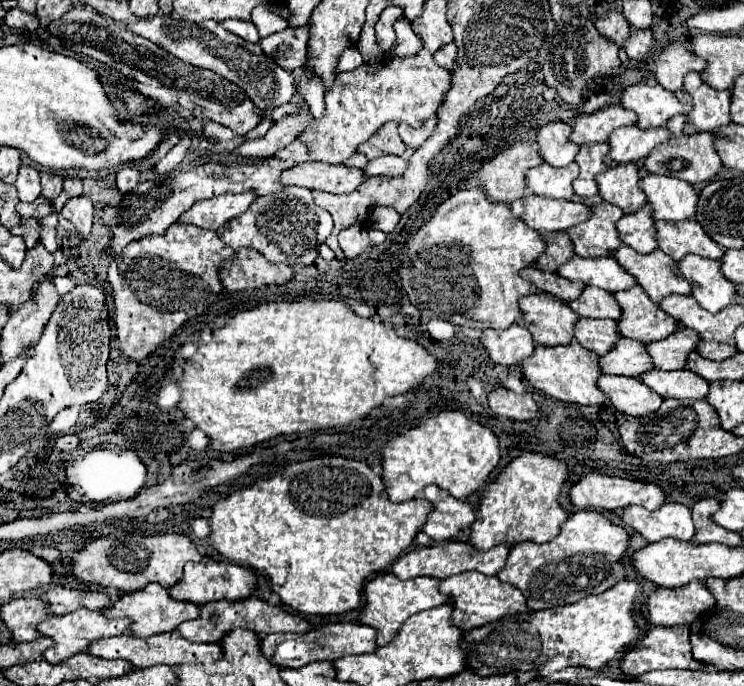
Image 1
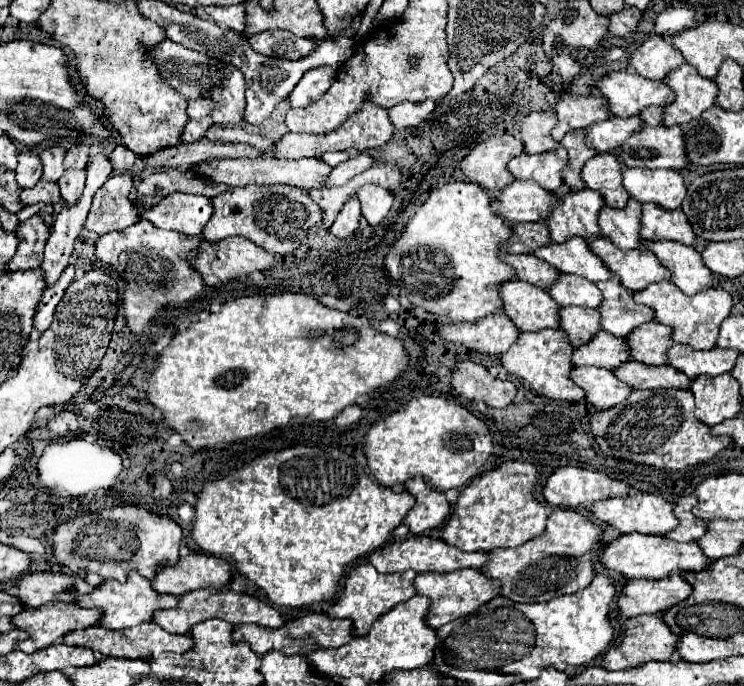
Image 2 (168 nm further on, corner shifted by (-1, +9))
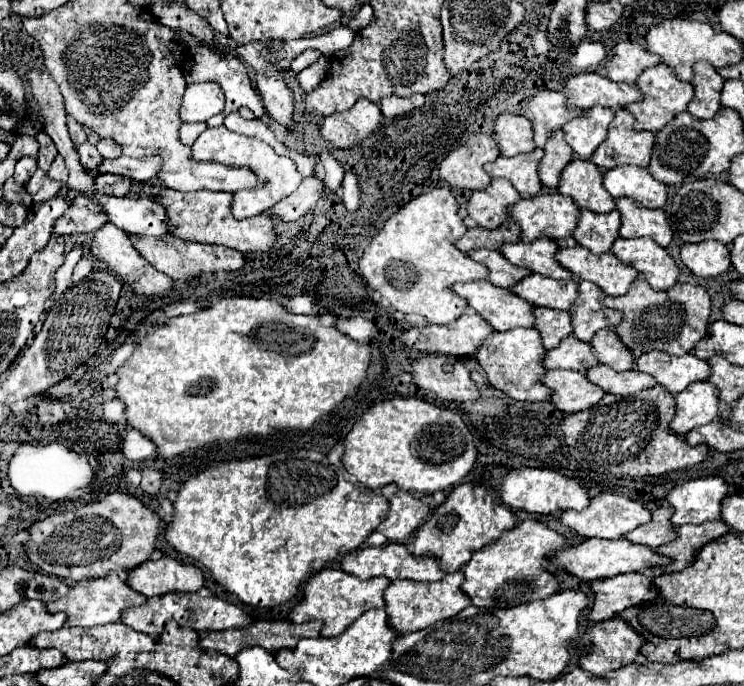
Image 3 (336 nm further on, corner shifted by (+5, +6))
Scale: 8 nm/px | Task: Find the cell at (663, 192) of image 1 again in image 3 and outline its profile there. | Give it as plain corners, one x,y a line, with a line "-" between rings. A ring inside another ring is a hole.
615,167
603,173
603,187
611,197
627,195
647,209
659,209
667,201
667,187
653,179
643,167

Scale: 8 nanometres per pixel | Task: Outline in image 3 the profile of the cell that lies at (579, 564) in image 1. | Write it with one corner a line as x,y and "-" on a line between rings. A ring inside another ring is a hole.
533,519
521,521
497,541
471,555
471,561
463,569
465,581
461,583
461,591
471,599
471,605
485,609
507,609
527,601
547,599
559,589
559,581
553,573
545,571
545,565
549,555
565,545
569,545
567,539
547,525

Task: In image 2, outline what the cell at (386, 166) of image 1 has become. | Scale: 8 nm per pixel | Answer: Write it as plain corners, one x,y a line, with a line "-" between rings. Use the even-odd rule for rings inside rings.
361,152
361,154
353,156
353,158
349,158
347,162
339,164
339,166
333,170
333,174
329,176
329,180
327,180
325,186
341,186
341,184
345,184
347,180
351,180
353,176
357,176
359,172
373,168
375,164
377,164
377,160
375,160
371,154

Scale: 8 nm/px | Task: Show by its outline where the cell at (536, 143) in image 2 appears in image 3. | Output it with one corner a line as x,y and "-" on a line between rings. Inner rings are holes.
499,115
495,119
495,139
503,157
529,153
535,149
531,123
519,115

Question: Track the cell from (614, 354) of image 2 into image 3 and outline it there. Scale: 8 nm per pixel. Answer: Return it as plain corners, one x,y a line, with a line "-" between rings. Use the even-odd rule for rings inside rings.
573,335
561,339
561,343
555,349
545,351
543,357
545,369
573,369
585,373
593,365
597,365
597,359
593,359
591,347
579,339
573,339

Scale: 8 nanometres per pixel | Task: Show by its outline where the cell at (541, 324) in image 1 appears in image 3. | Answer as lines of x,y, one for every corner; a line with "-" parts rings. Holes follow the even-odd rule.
471,281
451,285
459,297
471,305
495,331
509,331
515,327
533,327
533,305
517,299
507,289
493,287
491,283

